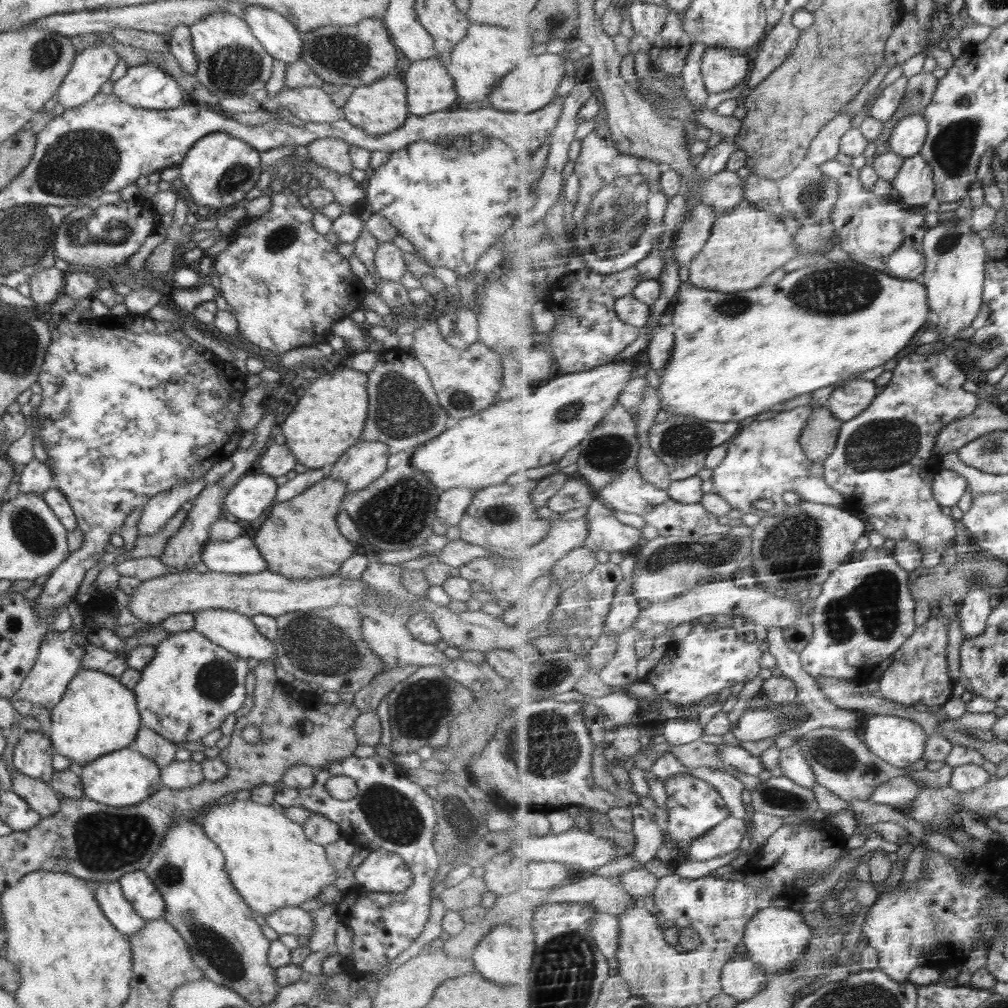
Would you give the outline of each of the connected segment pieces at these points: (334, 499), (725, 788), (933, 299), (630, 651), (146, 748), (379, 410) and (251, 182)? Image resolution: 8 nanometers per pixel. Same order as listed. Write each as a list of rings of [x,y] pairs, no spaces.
[[[324,478],[322,482],[307,488],[294,498],[273,505],[270,516],[262,524],[262,528],[256,532],[256,537],[252,540],[256,550],[264,557],[267,569],[289,579],[313,579],[318,577],[329,577],[336,575],[341,564],[352,555],[355,555],[356,546],[348,541],[338,531],[336,517],[341,511],[343,498],[348,492],[344,482]]]
[[[700,767],[691,773],[697,778],[707,779],[707,782],[711,782],[711,786],[715,786],[727,799],[732,814],[746,820],[748,826],[752,826],[752,818],[748,818],[748,808],[744,802],[744,790],[748,790],[744,781],[741,781],[735,774],[730,774],[728,770],[713,767]]]
[[[966,214],[965,219],[954,226],[939,223],[932,227],[923,245],[927,267],[921,281],[927,286],[931,310],[939,316],[939,323],[935,327],[941,331],[938,340],[954,342],[954,336],[966,326],[972,326],[984,306],[987,264],[990,259],[984,248],[984,238],[974,232],[972,220]]]
[[[635,644],[622,645],[615,657],[599,672],[599,676],[606,684],[623,689],[639,681],[638,659]]]
[[[140,725],[132,748],[153,760],[160,768],[175,761],[176,744],[144,725]]]
[[[399,347],[378,352],[376,364],[370,372],[367,372],[367,375],[369,378],[367,384],[369,404],[366,423],[361,435],[364,442],[382,442],[384,446],[388,446],[391,455],[416,448],[418,445],[425,444],[432,438],[444,433],[444,430],[456,427],[457,421],[452,417],[448,417],[444,408],[440,407],[428,371],[410,352],[404,352]]]
[[[213,132],[203,136],[192,145],[188,150],[184,160],[180,163],[180,180],[184,186],[184,193],[189,200],[197,205],[208,206],[212,213],[222,208],[223,206],[230,206],[239,203],[246,196],[249,190],[252,190],[258,182],[260,173],[264,170],[264,166],[260,163],[258,151],[252,148],[246,142],[239,138],[234,138],[225,132]]]

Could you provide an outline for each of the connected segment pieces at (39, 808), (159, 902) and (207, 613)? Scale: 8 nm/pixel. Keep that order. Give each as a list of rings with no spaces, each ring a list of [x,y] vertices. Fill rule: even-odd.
[[[19,770],[11,772],[13,792],[25,800],[32,810],[35,810],[41,818],[52,816],[59,812],[61,800],[49,783],[30,778]]]
[[[143,870],[124,874],[117,882],[140,918],[145,922],[163,919],[164,900]]]
[[[228,609],[197,610],[193,612],[193,617],[195,618],[193,629],[200,634],[206,635],[208,640],[215,642],[218,646],[228,650],[228,652],[245,659],[274,660],[276,647],[273,641],[268,640],[257,630],[251,617]]]

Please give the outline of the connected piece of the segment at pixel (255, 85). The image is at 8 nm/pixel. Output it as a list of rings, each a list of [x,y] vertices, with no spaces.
[[[218,11],[208,16],[203,16],[189,26],[193,49],[198,60],[198,72],[196,78],[216,94],[219,99],[236,96],[252,95],[255,90],[266,86],[266,82],[272,75],[273,58],[267,54],[260,41],[252,34],[248,23],[239,16]]]

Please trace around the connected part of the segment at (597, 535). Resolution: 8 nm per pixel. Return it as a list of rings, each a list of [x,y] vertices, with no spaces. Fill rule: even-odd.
[[[600,498],[591,504],[587,514],[591,525],[587,547],[596,552],[626,554],[636,544],[643,543],[642,529],[624,524],[614,512],[615,509]]]

